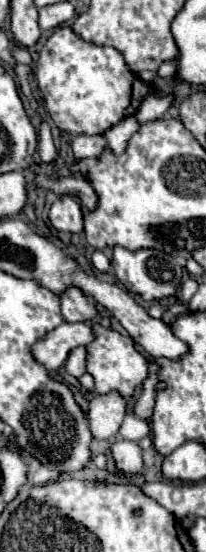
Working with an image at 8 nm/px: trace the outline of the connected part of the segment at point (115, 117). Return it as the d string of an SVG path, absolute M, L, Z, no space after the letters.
M58 28L46 42L36 62L38 66L38 88L46 100L46 110L50 112L54 124L68 134L102 134L120 120L134 116L146 96L154 92L154 82L148 84L140 80L124 62L124 56L108 46L92 46L74 34L70 28Z

